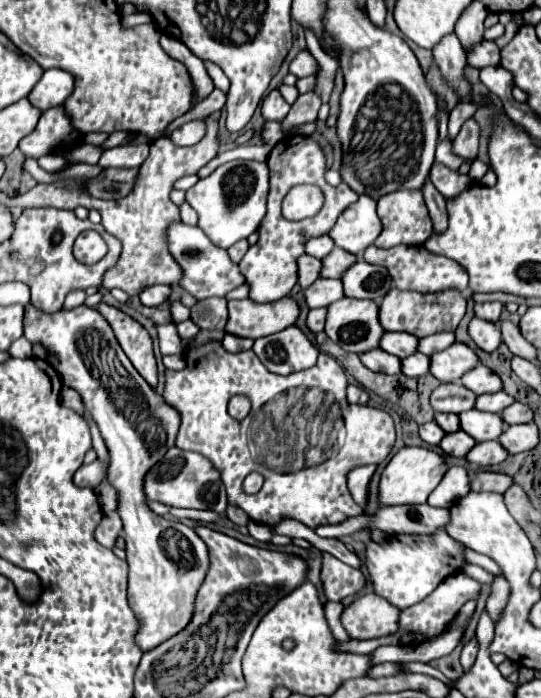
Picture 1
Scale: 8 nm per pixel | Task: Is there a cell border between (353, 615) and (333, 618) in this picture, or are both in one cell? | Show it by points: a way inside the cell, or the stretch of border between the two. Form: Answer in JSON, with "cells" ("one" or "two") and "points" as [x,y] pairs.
{"cells":"two","points":[[345,608],[344,613],[341,615],[341,621],[344,625],[344,628],[346,629],[346,632],[350,635],[351,639]]}

